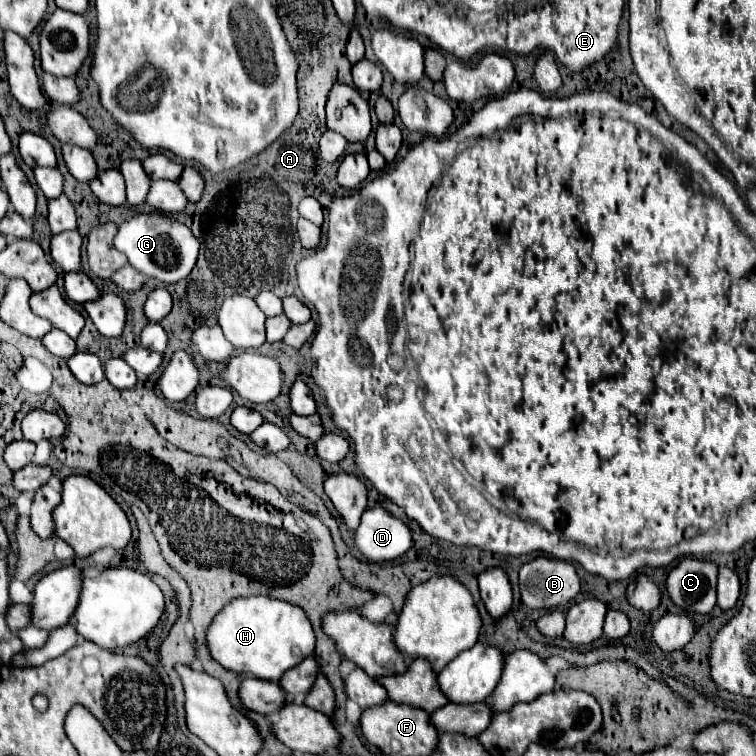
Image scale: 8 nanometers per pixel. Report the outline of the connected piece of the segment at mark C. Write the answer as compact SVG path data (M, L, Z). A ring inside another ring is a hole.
M684 557L668 575L666 589L676 607L686 613L710 613L716 605L718 563Z

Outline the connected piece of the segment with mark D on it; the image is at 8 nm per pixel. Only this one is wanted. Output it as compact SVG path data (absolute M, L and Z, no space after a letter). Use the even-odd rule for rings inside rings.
M374 507L362 515L356 545L368 561L392 561L412 547L412 531L386 509Z

